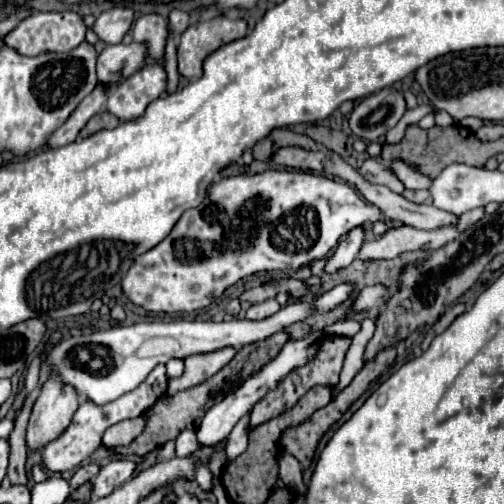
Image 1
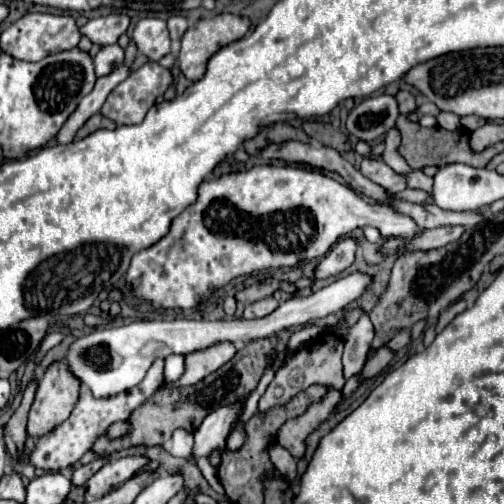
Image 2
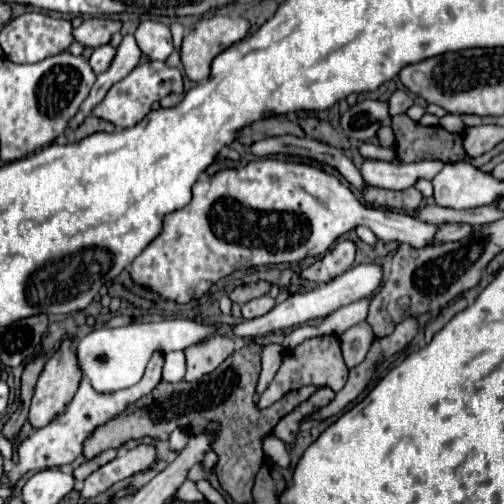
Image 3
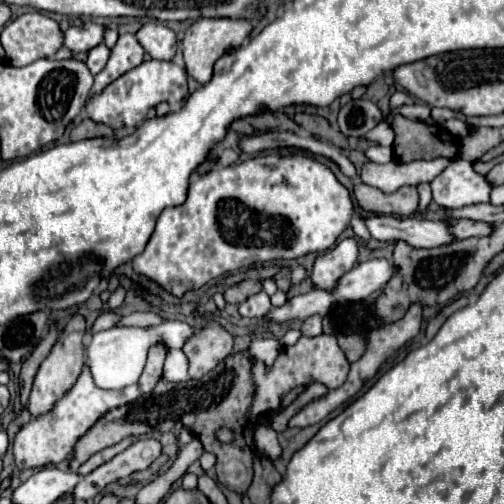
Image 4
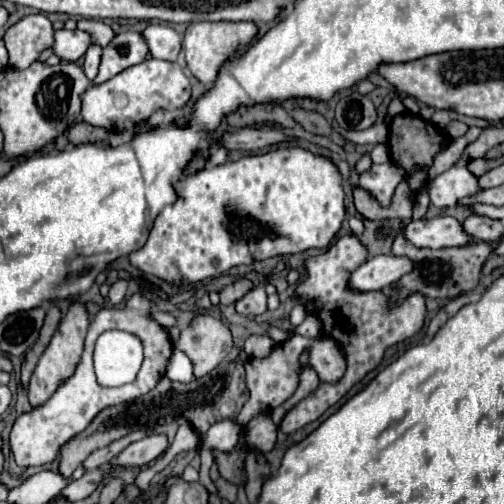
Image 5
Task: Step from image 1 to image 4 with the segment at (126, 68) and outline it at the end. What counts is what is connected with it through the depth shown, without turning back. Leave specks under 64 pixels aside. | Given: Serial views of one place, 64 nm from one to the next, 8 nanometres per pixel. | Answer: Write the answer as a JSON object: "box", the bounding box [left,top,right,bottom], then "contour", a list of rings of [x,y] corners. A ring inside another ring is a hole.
{"box":[86,44,110,76],"contour":[[[98,44],[98,46],[94,46],[94,48],[88,52],[86,66],[88,66],[88,70],[90,70],[92,76],[96,76],[96,74],[104,68],[104,64],[108,62],[108,52],[110,52],[110,50],[108,50],[104,44]]]}

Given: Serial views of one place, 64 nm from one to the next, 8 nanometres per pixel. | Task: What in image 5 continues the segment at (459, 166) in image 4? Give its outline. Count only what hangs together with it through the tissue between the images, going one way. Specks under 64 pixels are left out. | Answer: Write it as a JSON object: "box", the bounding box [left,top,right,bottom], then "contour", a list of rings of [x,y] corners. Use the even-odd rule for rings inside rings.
{"box":[428,160,478,208],"contour":[[[458,160],[458,164],[454,164],[448,172],[438,174],[428,184],[430,204],[436,208],[456,206],[456,200],[474,192],[478,192],[478,184],[476,178],[468,172],[466,160]]]}

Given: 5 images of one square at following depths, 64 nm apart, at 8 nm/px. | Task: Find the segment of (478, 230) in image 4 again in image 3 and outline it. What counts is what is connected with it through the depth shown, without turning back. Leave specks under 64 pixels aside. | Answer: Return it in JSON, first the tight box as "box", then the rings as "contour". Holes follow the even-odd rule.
{"box":[434,222,474,244],"contour":[[[460,222],[460,224],[442,224],[440,230],[438,230],[438,234],[436,234],[434,244],[444,244],[444,242],[462,240],[462,238],[470,236],[472,230],[474,230],[474,228],[472,228],[470,224],[464,224],[464,222]]]}

